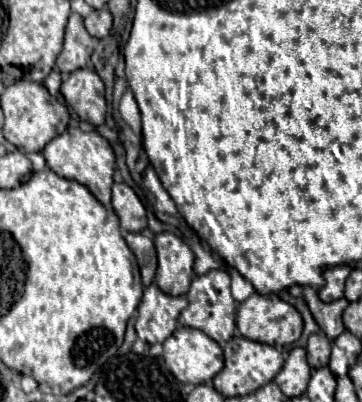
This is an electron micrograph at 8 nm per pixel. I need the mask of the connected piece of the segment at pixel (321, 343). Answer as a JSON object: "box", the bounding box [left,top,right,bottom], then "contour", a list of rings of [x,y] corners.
{"box":[308,332,332,368],"contour":[[[318,332],[318,334],[312,334],[308,338],[308,364],[310,368],[322,368],[328,364],[330,360],[330,350],[332,350],[332,342],[326,338],[324,332]]]}

